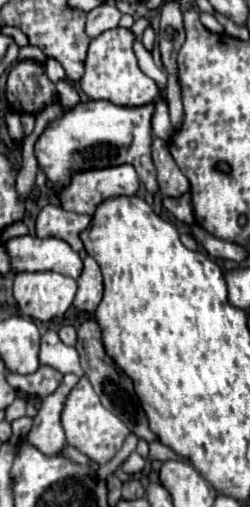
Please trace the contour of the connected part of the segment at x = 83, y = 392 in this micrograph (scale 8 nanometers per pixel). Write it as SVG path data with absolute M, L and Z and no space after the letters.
M81 377L81 381L69 393L63 415L61 415L61 423L63 423L65 435L67 435L67 445L79 449L83 455L87 455L89 459L93 459L99 465L113 459L113 455L123 447L125 439L131 433L131 431L127 431L127 425L117 415L111 415L111 411L107 411L99 403L99 395L95 395L87 377Z

